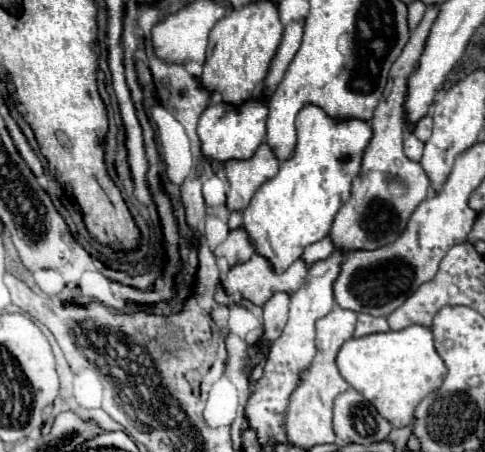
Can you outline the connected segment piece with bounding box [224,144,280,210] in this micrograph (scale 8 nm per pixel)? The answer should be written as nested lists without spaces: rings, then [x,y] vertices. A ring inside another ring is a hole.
[[[262,144],[250,160],[230,160],[224,164],[228,178],[226,206],[228,210],[244,210],[254,192],[270,178],[278,174],[280,162],[268,144]]]

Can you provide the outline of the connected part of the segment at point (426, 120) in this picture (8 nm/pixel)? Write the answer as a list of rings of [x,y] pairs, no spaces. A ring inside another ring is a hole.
[[[424,116],[422,120],[418,120],[412,128],[412,134],[422,142],[426,142],[430,138],[430,132],[432,132],[432,118],[430,116]]]

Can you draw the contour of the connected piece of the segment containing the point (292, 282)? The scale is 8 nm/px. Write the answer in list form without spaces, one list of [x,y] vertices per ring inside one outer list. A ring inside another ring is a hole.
[[[254,254],[248,262],[230,268],[224,280],[224,288],[228,294],[238,292],[252,304],[264,306],[266,300],[270,300],[270,296],[276,292],[294,294],[304,284],[306,272],[306,264],[296,260],[288,270],[276,274],[266,258]]]

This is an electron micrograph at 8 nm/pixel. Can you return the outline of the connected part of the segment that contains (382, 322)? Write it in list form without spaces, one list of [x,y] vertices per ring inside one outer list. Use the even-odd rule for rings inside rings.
[[[358,314],[358,322],[356,322],[356,330],[354,330],[354,336],[360,338],[360,336],[366,336],[366,334],[376,334],[376,332],[388,332],[390,326],[388,326],[388,320],[386,318],[376,318],[376,316],[370,316],[370,314]]]

